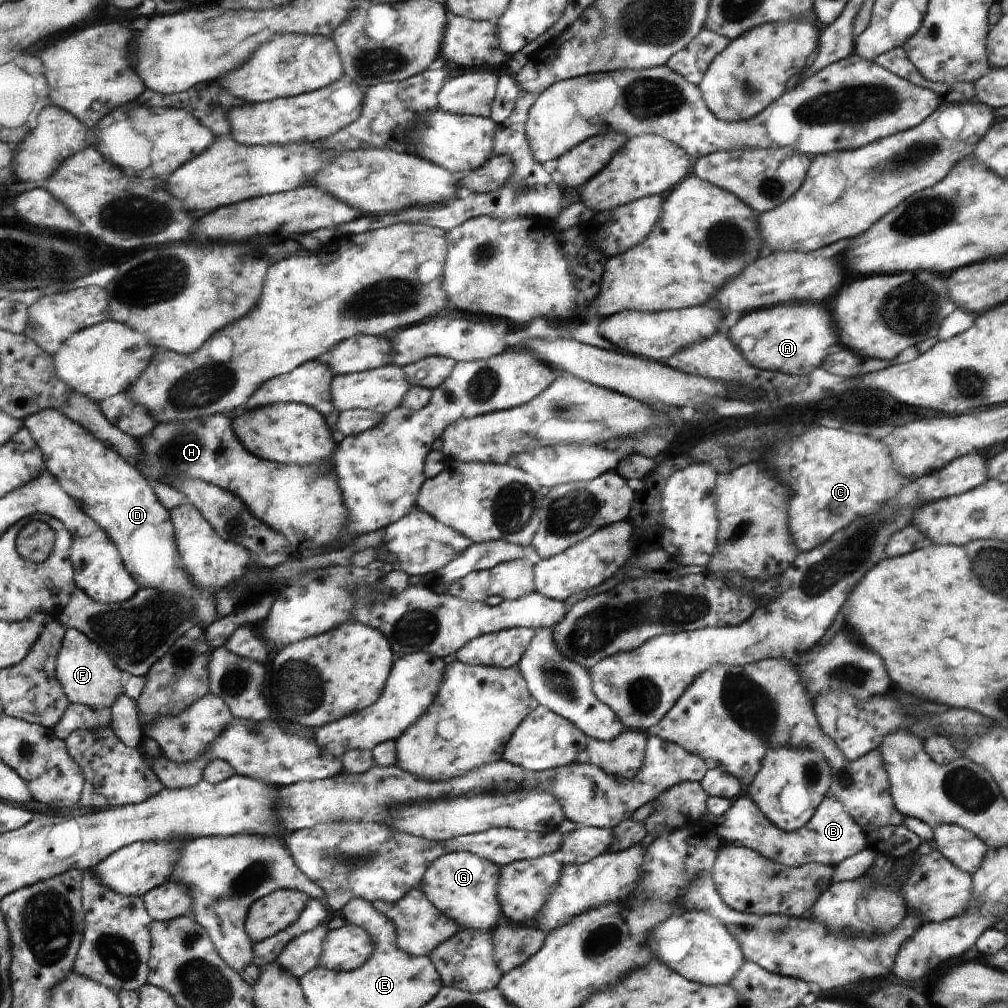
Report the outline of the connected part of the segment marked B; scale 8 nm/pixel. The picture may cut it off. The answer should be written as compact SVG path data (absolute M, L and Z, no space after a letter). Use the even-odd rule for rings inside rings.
M748 796L733 800L733 804L720 816L712 818L712 826L718 832L723 843L741 845L759 852L768 860L779 862L789 867L802 864L823 864L835 866L849 856L854 856L870 848L866 834L859 823L848 813L836 797L826 798L819 804L818 810L806 827L800 830L784 831L772 824L759 805Z

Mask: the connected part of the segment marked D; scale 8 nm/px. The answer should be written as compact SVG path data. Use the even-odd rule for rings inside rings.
M56 408L38 412L38 414L30 416L26 422L38 442L38 446L44 452L48 469L57 477L60 484L63 484L64 490L76 498L78 504L110 534L112 540L116 542L116 546L120 548L128 568L142 588L156 588L160 592L172 592L178 596L186 596L196 606L196 620L208 625L214 624L214 620L218 616L218 606L212 604L212 600L208 600L202 586L188 572L179 549L171 510L160 500L151 480L141 469L132 460L120 456L120 452L108 448L108 444L104 440L96 438L96 434L92 434L84 424L68 418L64 412L60 412Z

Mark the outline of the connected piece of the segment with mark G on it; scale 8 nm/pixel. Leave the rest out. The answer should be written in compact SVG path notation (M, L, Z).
M466 851L448 853L436 859L427 868L418 888L427 894L428 900L444 913L444 916L455 920L462 929L475 928L490 933L499 924L500 918L503 918L499 902L501 870L502 867L498 864L476 853Z

